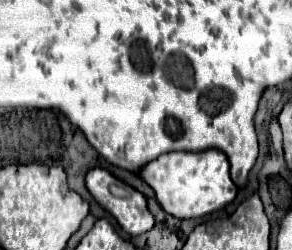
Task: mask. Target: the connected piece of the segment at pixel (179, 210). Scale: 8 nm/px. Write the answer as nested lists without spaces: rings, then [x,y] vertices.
[[[222,150],[168,152],[144,164],[138,176],[154,190],[160,206],[176,218],[198,218],[224,208],[236,198],[236,184],[230,180],[230,164]]]

